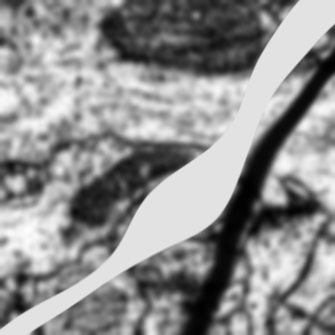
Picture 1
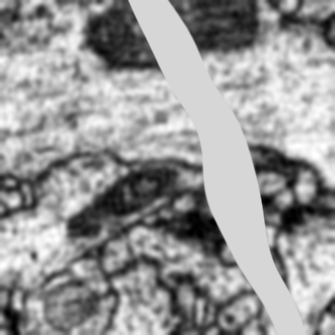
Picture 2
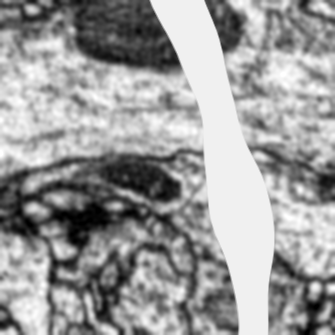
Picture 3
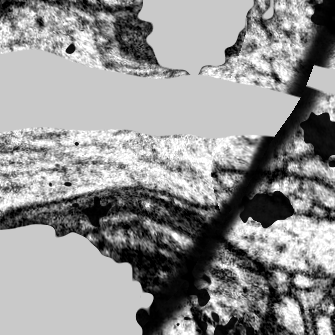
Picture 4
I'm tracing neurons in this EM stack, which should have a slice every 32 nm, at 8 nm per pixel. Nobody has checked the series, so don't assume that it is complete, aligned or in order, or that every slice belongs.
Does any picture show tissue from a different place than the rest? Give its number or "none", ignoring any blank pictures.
none

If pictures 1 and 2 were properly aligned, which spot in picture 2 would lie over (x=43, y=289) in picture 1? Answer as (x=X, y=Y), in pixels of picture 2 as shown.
(x=30, y=302)

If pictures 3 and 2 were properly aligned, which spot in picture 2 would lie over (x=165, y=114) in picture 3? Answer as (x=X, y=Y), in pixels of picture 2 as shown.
(x=129, y=111)

